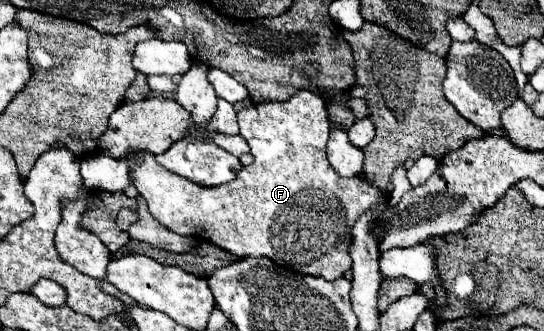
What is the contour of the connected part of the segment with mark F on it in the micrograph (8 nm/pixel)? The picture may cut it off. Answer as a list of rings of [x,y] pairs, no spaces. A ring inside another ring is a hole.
[[[297,90],[287,102],[275,102],[275,100],[267,100],[267,102],[259,102],[259,104],[249,104],[249,106],[243,106],[237,114],[239,118],[239,128],[241,128],[241,136],[245,136],[245,140],[249,142],[251,146],[251,152],[255,156],[255,162],[245,166],[235,180],[231,180],[229,184],[223,184],[223,186],[213,186],[213,188],[201,188],[199,184],[193,184],[191,180],[183,180],[181,176],[173,174],[173,172],[167,172],[165,168],[161,168],[151,154],[147,152],[131,152],[127,154],[127,158],[131,156],[141,156],[143,164],[139,162],[139,166],[133,166],[133,178],[135,180],[135,188],[139,190],[139,194],[147,200],[147,206],[149,206],[149,212],[169,230],[177,232],[177,234],[185,234],[185,236],[197,236],[202,240],[207,240],[213,244],[217,244],[219,248],[223,250],[229,250],[231,254],[235,256],[269,256],[275,264],[283,266],[283,268],[289,268],[293,272],[301,272],[301,274],[311,274],[311,276],[321,276],[325,280],[337,280],[341,278],[349,268],[351,268],[351,256],[349,256],[349,244],[351,244],[351,230],[353,230],[353,224],[359,220],[359,216],[365,212],[365,210],[377,210],[377,214],[385,212],[385,208],[389,208],[389,196],[381,190],[377,190],[373,184],[369,184],[369,180],[361,178],[361,176],[355,176],[355,178],[341,178],[333,172],[333,166],[329,164],[327,156],[325,156],[325,144],[327,144],[327,138],[329,138],[329,130],[331,130],[331,124],[329,124],[329,116],[327,116],[327,106],[325,106],[325,100],[311,92],[311,90]]]

